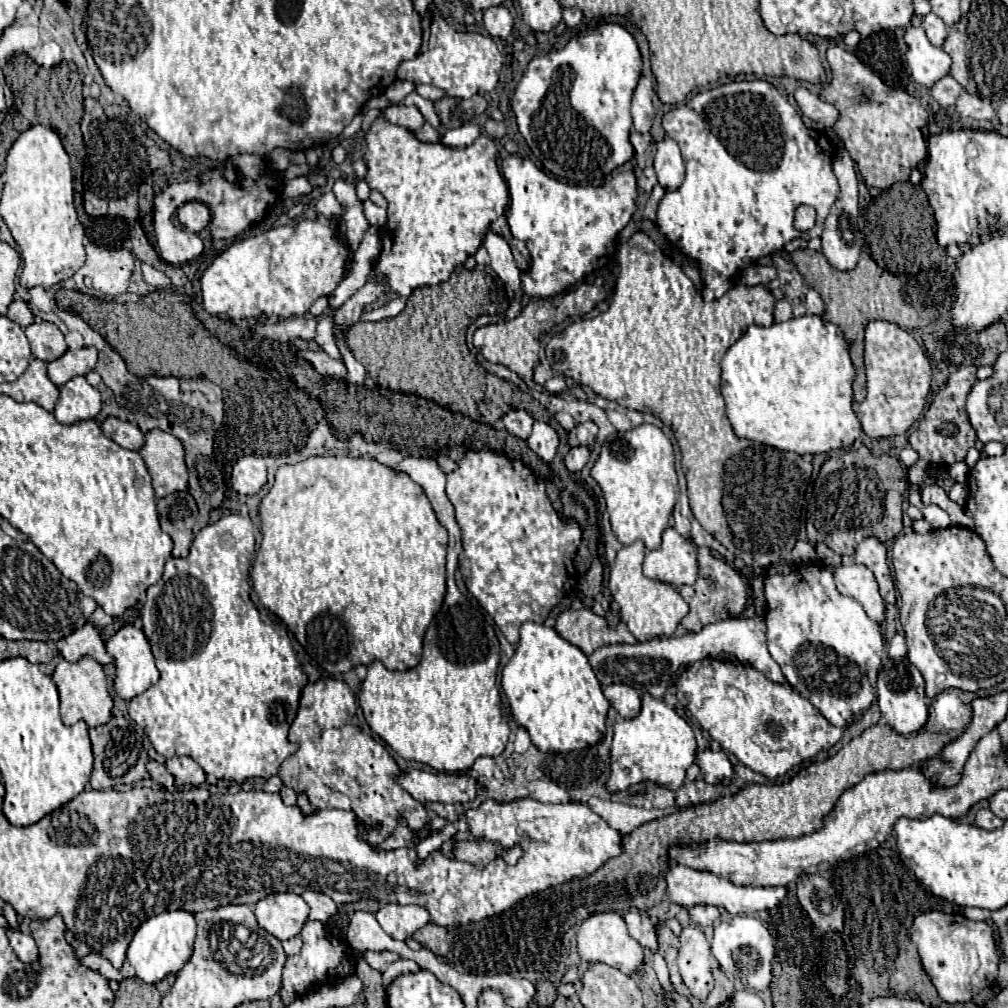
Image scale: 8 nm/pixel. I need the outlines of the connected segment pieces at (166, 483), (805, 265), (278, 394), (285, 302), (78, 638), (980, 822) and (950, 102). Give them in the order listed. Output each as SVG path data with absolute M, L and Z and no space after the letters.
M156 428L146 432L140 456L144 458L146 468L152 476L156 498L188 488L184 448L176 436Z
M810 248L806 250L796 250L792 254L792 260L798 268L798 272L804 276L806 284L814 290L818 290L818 294L822 294L824 300L824 320L830 320L832 324L840 326L846 342L848 342L848 350L852 356L852 364L856 368L856 378L854 378L854 402L862 402L866 396L866 374L864 374L864 338L862 338L862 330L866 328L866 322L872 320L886 320L886 322L894 322L904 330L916 330L916 328L924 328L926 324L930 324L932 320L938 318L938 310L932 306L930 308L930 320L928 320L928 310L916 310L914 306L910 306L903 296L903 289L906 284L906 276L896 276L890 274L887 270L878 268L878 264L870 258L868 250L862 250L860 262L854 268L854 272L834 272L834 268L830 268L828 260L822 256L822 252L814 252Z
M60 288L56 292L56 304L60 310L68 310L78 314L82 320L90 324L126 362L128 370L136 376L174 376L174 378L208 378L214 384L218 384L224 390L224 424L218 430L216 442L214 442L214 456L218 464L224 468L224 472L230 472L230 466L242 458L244 454L260 454L260 456L280 456L292 450L304 448L304 440L308 436L308 428L296 408L296 402L292 400L288 392L288 380L282 378L274 370L260 370L254 364L246 360L238 360L236 352L224 346L218 338L214 338L202 322L192 314L192 308L188 302L180 300L180 294L176 290L156 290L146 294L140 302L106 302L76 290Z
M316 216L316 220L302 220L296 226L278 226L258 236L250 236L230 244L212 260L212 264L200 278L204 308L212 316L228 314L230 318L248 320L256 320L260 316L266 316L270 320L304 316L320 296L330 296L334 292L334 288L346 274L346 262L348 250L344 246L344 240L334 232L328 218Z
M86 622L82 628L74 630L72 634L68 634L66 638L60 638L54 642L58 652L68 660L80 660L82 656L90 654L96 662L100 664L112 664L114 660L110 660L110 654L104 648L104 642L96 630L96 626L92 622Z
M982 808L982 810L978 810L974 824L976 824L978 828L984 828L984 830L996 830L996 828L1000 828L1004 822L1002 822L996 814L992 814L992 810Z
M944 76L942 80L938 80L938 84L934 84L930 92L932 92L932 98L940 102L942 108L948 108L948 106L954 106L958 96L964 94L966 90L952 76Z

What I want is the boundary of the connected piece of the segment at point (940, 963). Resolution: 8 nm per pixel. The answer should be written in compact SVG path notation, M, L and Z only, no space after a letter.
M924 912L914 918L910 938L918 946L918 954L938 996L948 1004L968 1002L996 980L1000 954L996 950L994 930L986 922L968 920L964 914Z

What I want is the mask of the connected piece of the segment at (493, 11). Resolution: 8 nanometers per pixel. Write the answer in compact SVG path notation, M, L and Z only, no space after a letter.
M504 6L484 10L484 26L492 38L508 38L512 32L512 14Z

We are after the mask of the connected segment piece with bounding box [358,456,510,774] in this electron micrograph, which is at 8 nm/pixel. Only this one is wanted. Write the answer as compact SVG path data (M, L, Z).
M404 456L394 466L394 472L408 474L424 488L436 518L448 530L448 592L442 610L426 630L420 664L406 672L392 672L382 662L372 662L360 686L358 702L368 726L402 758L428 764L438 772L466 772L480 756L500 756L508 742L510 728L502 716L500 692L496 688L500 646L484 614L470 606L454 582L462 534L454 518L454 506L444 492L446 474L434 458L416 456Z

